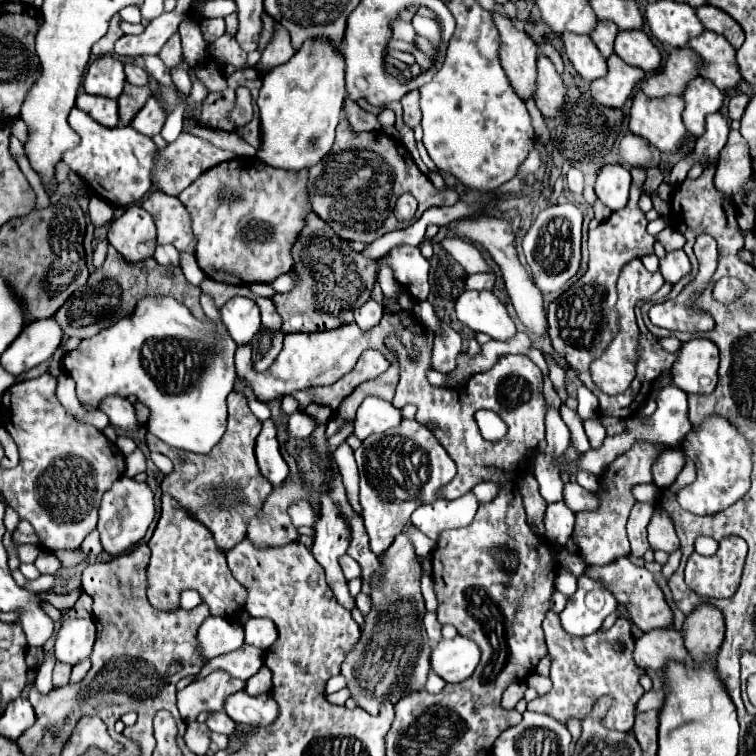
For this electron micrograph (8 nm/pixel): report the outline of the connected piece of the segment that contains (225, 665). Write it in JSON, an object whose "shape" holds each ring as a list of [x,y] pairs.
{"shape":[[[242,646],[238,650],[234,650],[232,654],[228,656],[220,656],[220,658],[214,658],[210,662],[206,663],[206,666],[202,668],[202,672],[194,678],[194,680],[200,680],[204,678],[206,674],[210,674],[212,670],[226,670],[230,672],[234,678],[239,678],[243,681],[247,681],[254,672],[260,670],[260,666],[264,664],[264,652],[254,648],[254,646]]]}

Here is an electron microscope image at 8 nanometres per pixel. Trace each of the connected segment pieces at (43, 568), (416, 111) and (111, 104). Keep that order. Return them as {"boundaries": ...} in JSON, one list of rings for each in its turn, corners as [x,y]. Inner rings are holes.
{"boundaries":[[[[40,552],[38,558],[36,558],[36,562],[34,562],[34,566],[40,570],[40,574],[56,574],[62,564],[60,564],[60,560],[54,554]]],[[[412,90],[412,92],[408,92],[408,94],[404,94],[402,96],[402,108],[404,108],[404,122],[406,122],[406,126],[410,126],[410,128],[416,128],[418,124],[420,124],[420,106],[418,106],[418,98],[420,98],[420,94],[418,94],[418,90]]],[[[84,90],[78,92],[76,98],[76,106],[80,110],[84,110],[86,114],[90,114],[96,122],[100,122],[102,126],[108,128],[116,128],[118,126],[118,104],[112,98],[104,98],[104,96],[90,96]]]]}

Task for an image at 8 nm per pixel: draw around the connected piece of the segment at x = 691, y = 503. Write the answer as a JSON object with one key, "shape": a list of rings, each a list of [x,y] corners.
{"shape":[[[710,414],[702,420],[700,428],[692,426],[692,430],[680,442],[680,450],[686,460],[696,466],[696,480],[676,492],[678,504],[698,516],[718,514],[734,504],[742,494],[750,488],[752,474],[752,450],[744,434],[740,434],[726,418],[718,414]]]}

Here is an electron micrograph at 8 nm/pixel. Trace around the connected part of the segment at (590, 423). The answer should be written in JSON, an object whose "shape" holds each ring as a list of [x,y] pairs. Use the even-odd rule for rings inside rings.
{"shape":[[[590,418],[590,420],[584,420],[584,430],[588,434],[588,440],[592,444],[592,448],[598,448],[602,446],[604,438],[606,438],[606,428],[602,426],[602,422],[598,418]]]}

